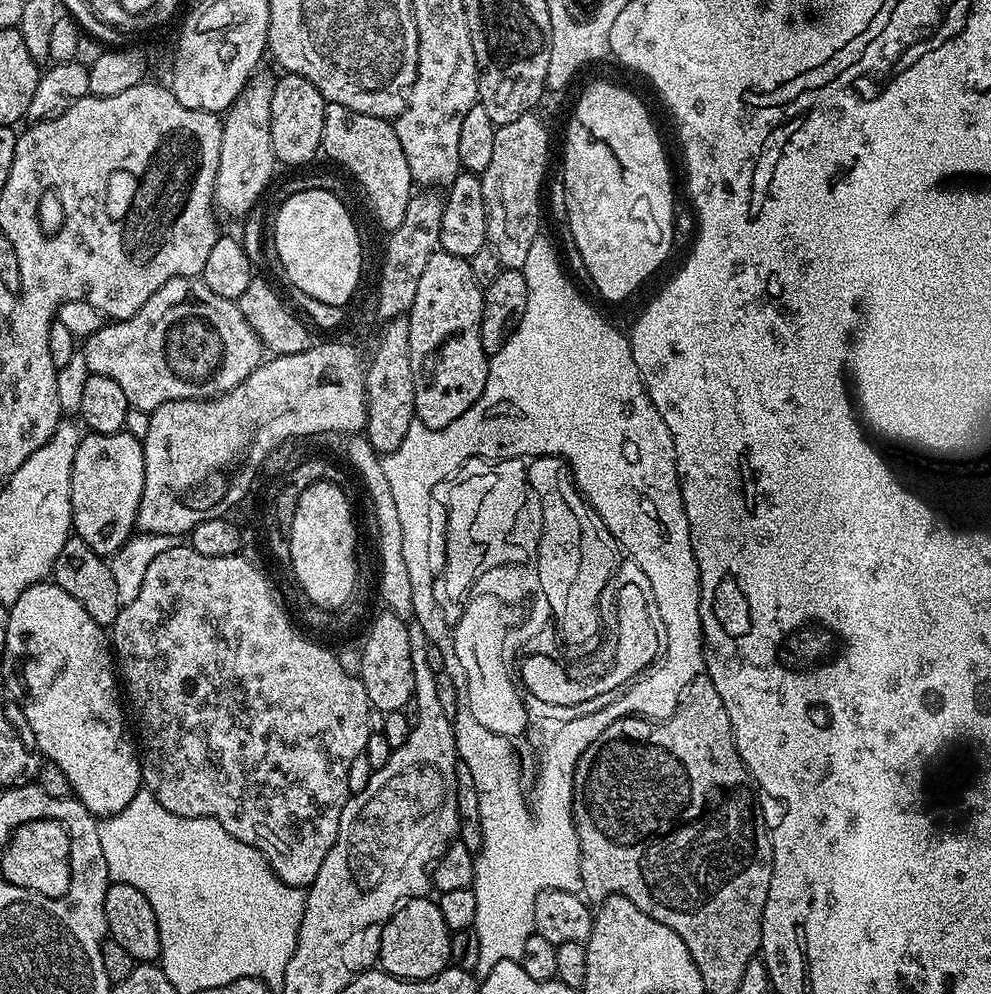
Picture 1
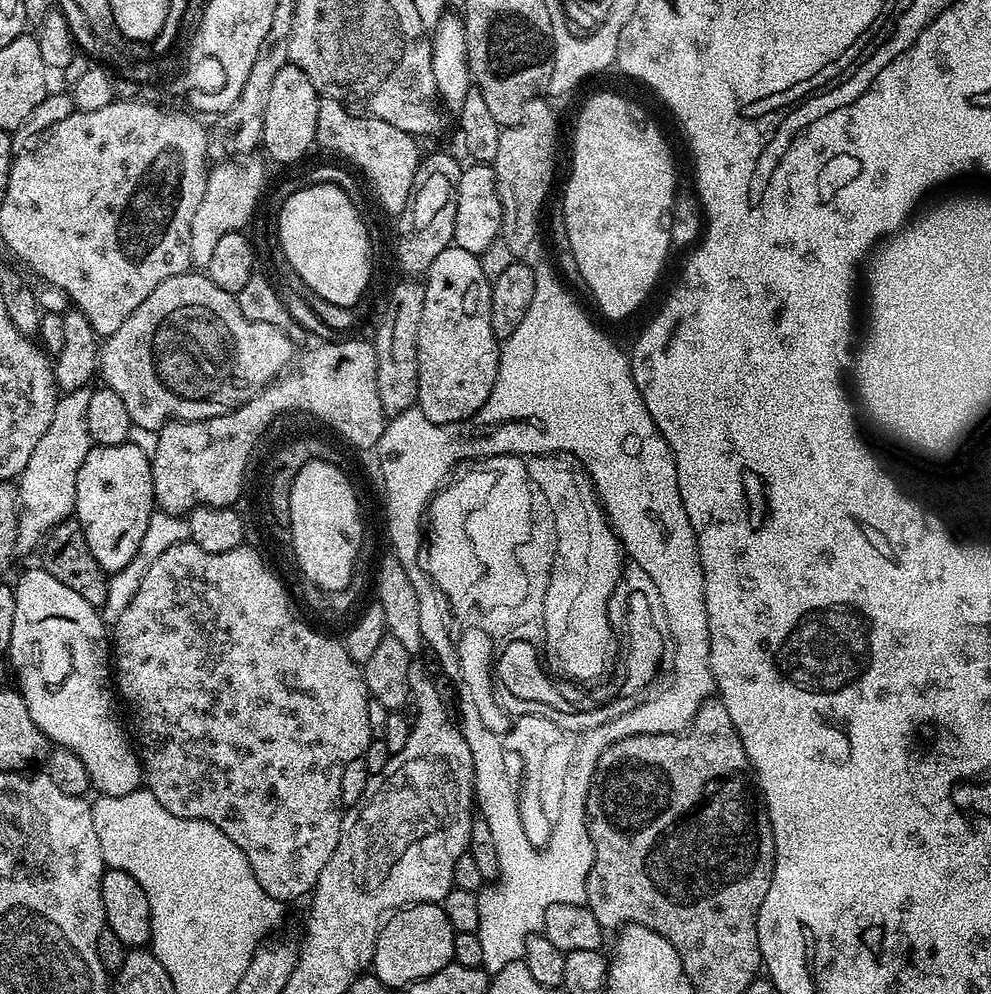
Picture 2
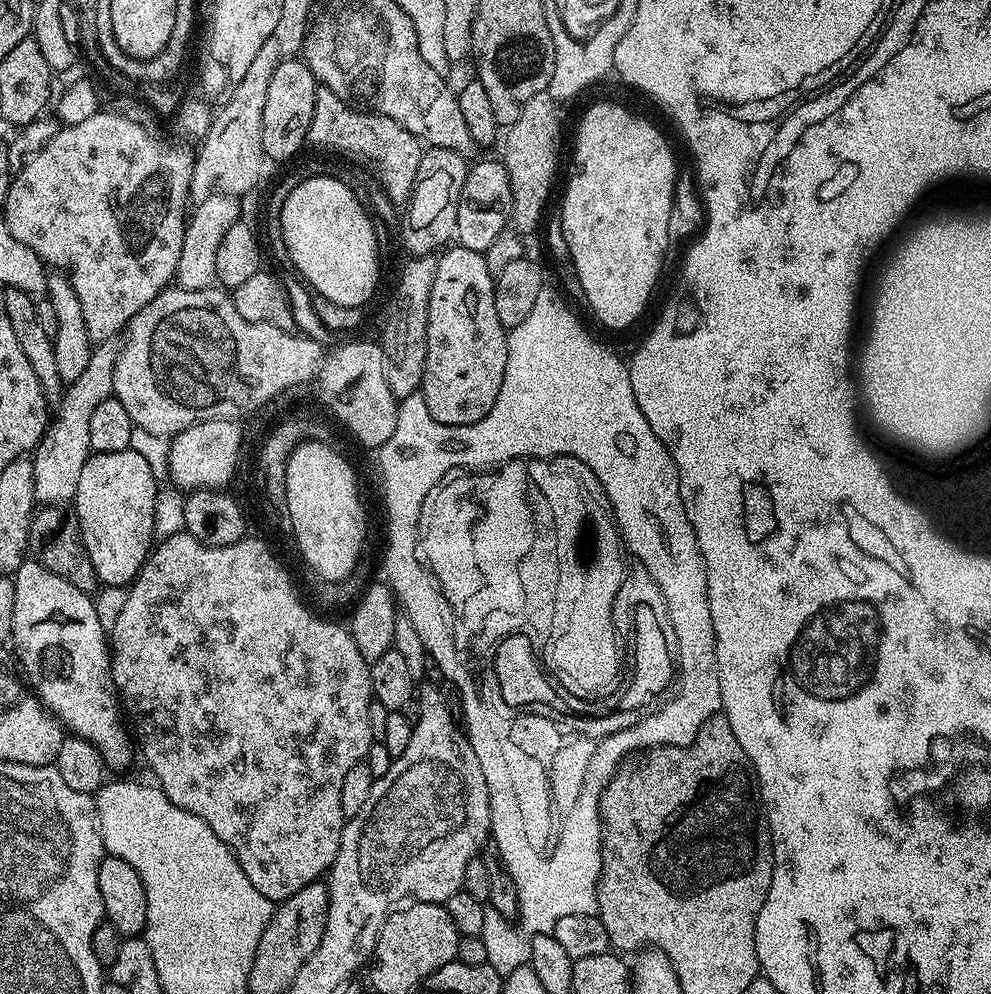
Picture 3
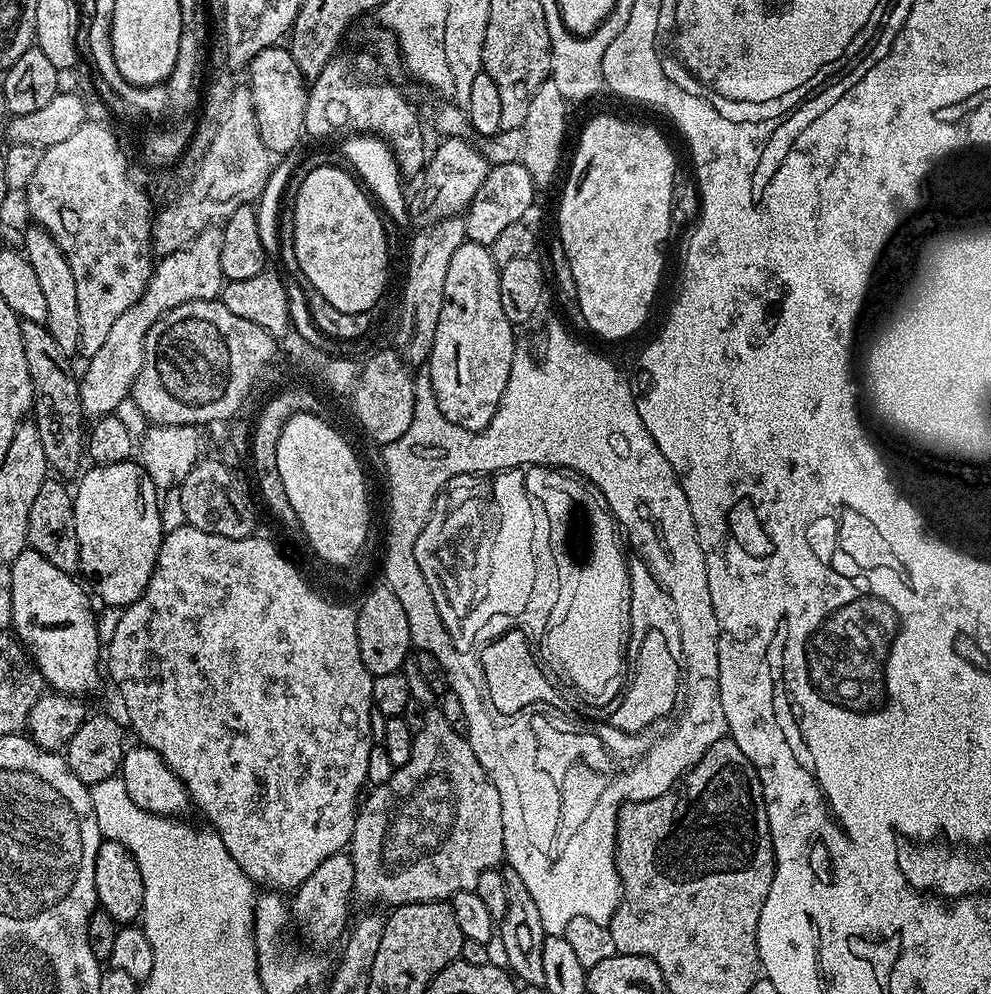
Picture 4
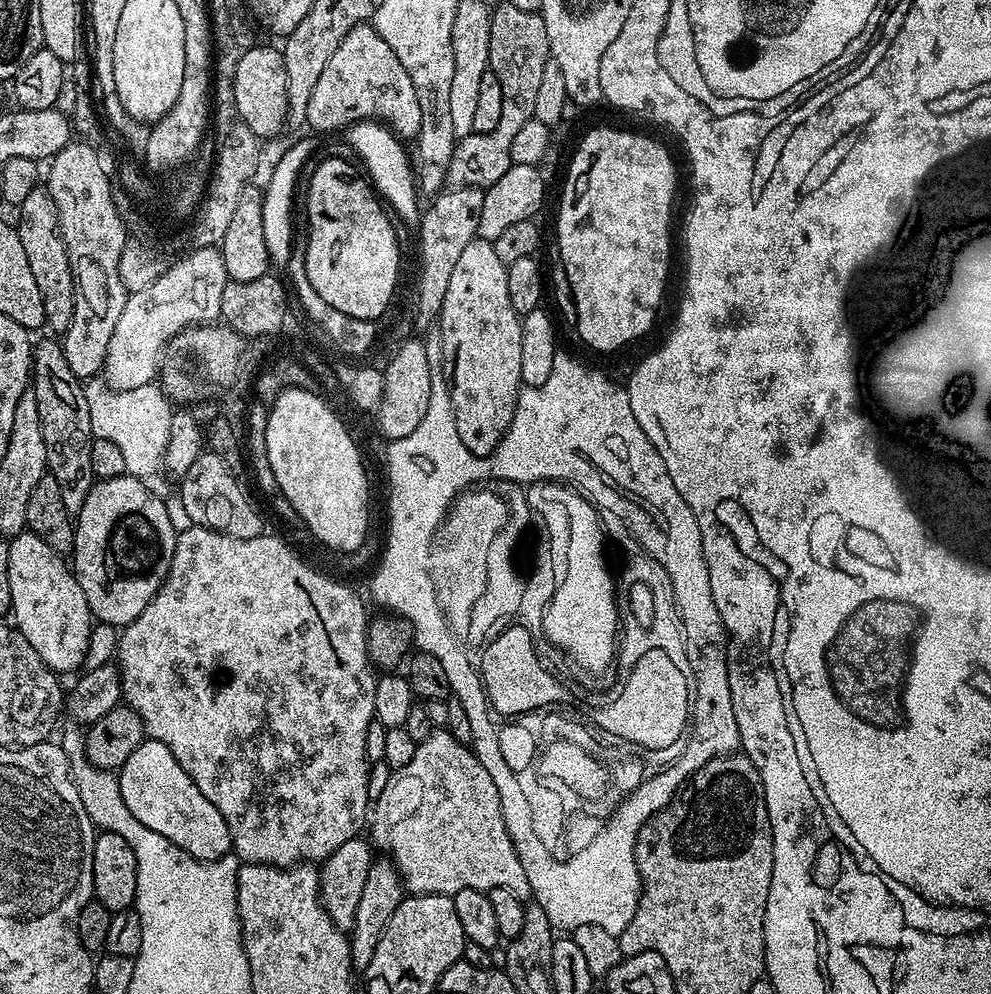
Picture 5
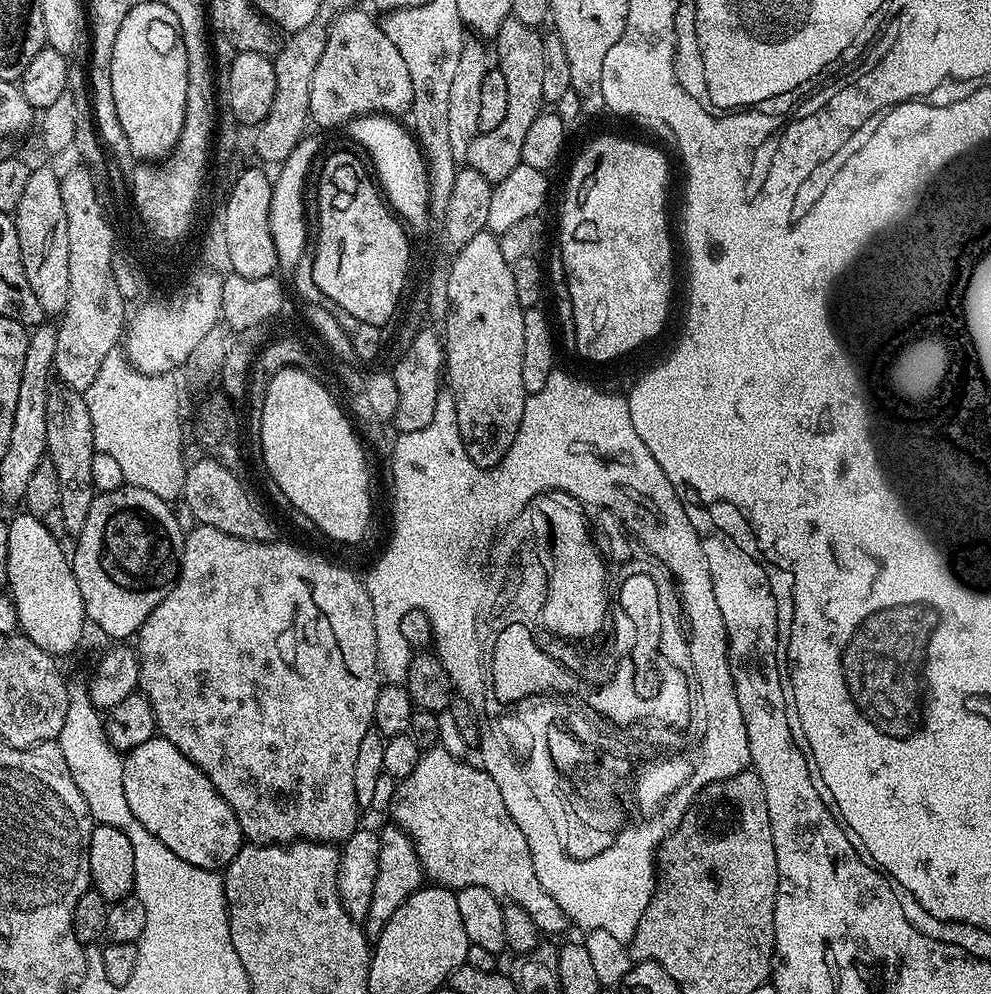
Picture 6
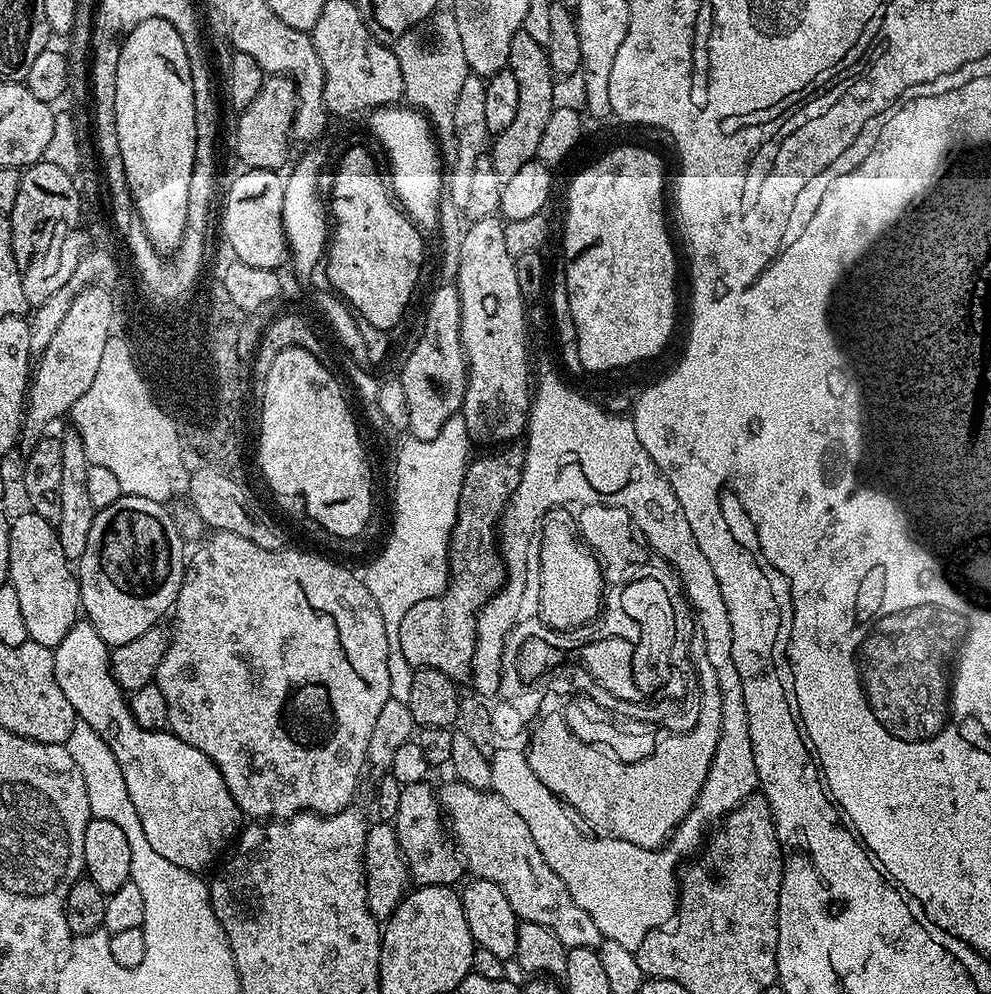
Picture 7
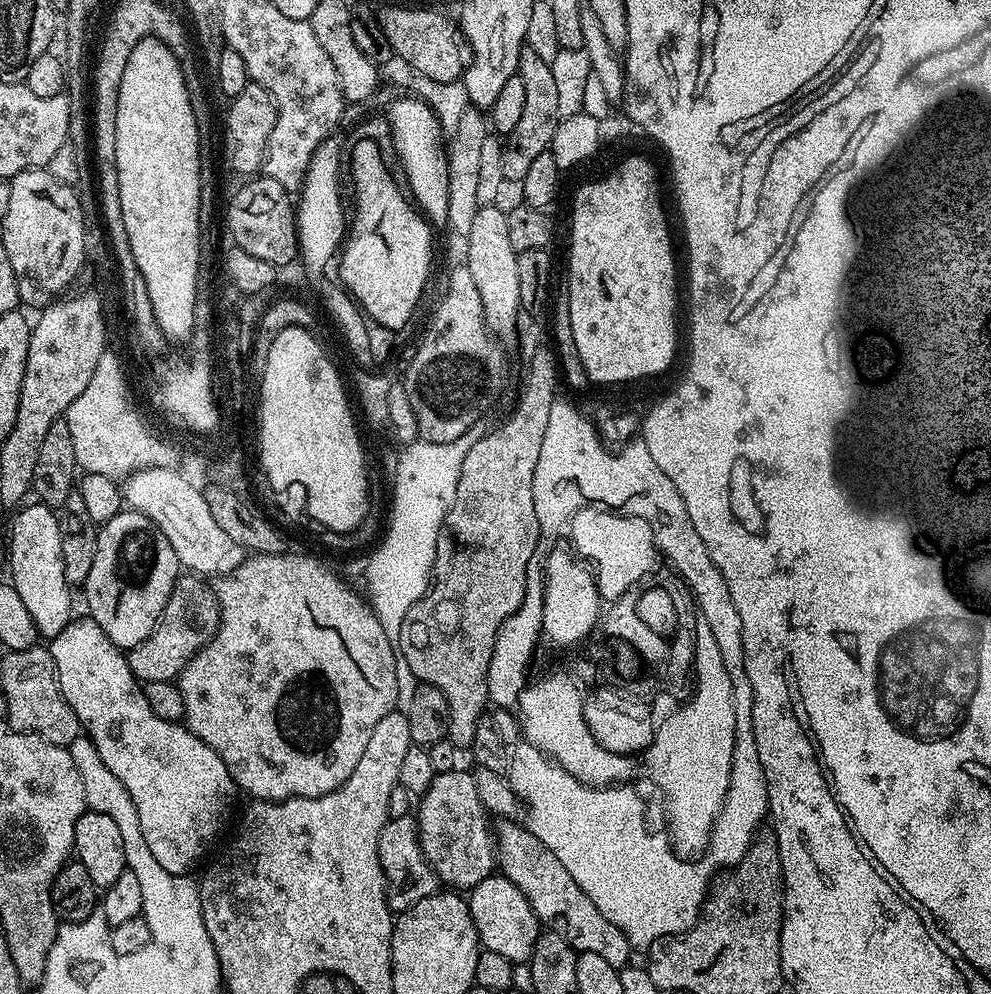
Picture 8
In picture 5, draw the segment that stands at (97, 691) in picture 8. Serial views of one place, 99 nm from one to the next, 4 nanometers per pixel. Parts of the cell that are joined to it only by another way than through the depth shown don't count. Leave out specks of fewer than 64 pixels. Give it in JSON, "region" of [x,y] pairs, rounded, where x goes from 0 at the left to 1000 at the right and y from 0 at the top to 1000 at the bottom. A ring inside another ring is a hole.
{"region":[[[156,746],[142,748],[131,763],[127,763],[119,780],[123,807],[127,807],[127,815],[131,815],[143,831],[155,835],[155,839],[163,839],[163,843],[201,865],[223,865],[234,857],[228,823],[224,823],[220,814],[208,804],[208,799],[196,791],[192,779],[180,771],[180,763],[176,763],[168,751]]]}

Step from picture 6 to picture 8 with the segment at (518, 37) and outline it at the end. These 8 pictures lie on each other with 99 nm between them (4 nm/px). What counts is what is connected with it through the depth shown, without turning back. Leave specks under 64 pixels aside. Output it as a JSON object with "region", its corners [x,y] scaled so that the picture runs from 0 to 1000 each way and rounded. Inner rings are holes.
{"region":[[[530,46],[525,51],[525,61],[521,71],[527,78],[527,88],[531,91],[531,103],[527,107],[527,120],[511,138],[511,144],[507,151],[507,171],[510,182],[513,183],[529,182],[535,166],[543,159],[543,155],[556,150],[559,131],[563,131],[567,120],[563,109],[562,88],[559,76],[556,74],[554,61],[548,60],[543,54],[539,54],[539,50]]]}

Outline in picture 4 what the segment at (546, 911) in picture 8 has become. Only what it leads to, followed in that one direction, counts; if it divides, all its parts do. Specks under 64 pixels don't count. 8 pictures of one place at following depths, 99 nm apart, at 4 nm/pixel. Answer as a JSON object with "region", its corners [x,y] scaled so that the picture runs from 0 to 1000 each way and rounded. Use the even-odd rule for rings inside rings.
{"region":[[[436,714],[429,719],[428,728],[416,741],[418,755],[414,755],[414,767],[403,770],[397,776],[394,787],[380,789],[374,794],[371,806],[362,810],[355,836],[353,860],[357,867],[357,889],[355,896],[358,904],[368,905],[371,911],[383,911],[379,909],[392,909],[391,911],[403,911],[406,909],[429,909],[431,905],[451,906],[459,897],[475,897],[479,894],[482,883],[490,875],[505,873],[509,865],[509,840],[507,839],[507,819],[511,811],[503,803],[503,795],[496,785],[486,775],[482,763],[478,763],[478,755],[474,751],[471,739],[468,736],[460,736],[454,726],[442,714]]]}

